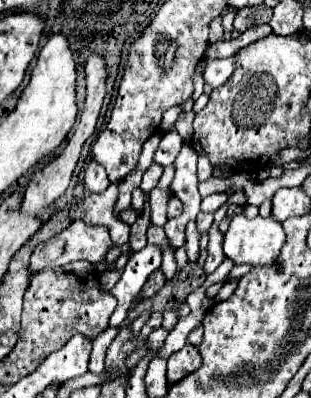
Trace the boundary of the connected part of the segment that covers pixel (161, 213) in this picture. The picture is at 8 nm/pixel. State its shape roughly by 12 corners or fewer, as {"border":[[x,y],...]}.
{"border":[[150,192],[150,224],[166,224],[170,192]]}

